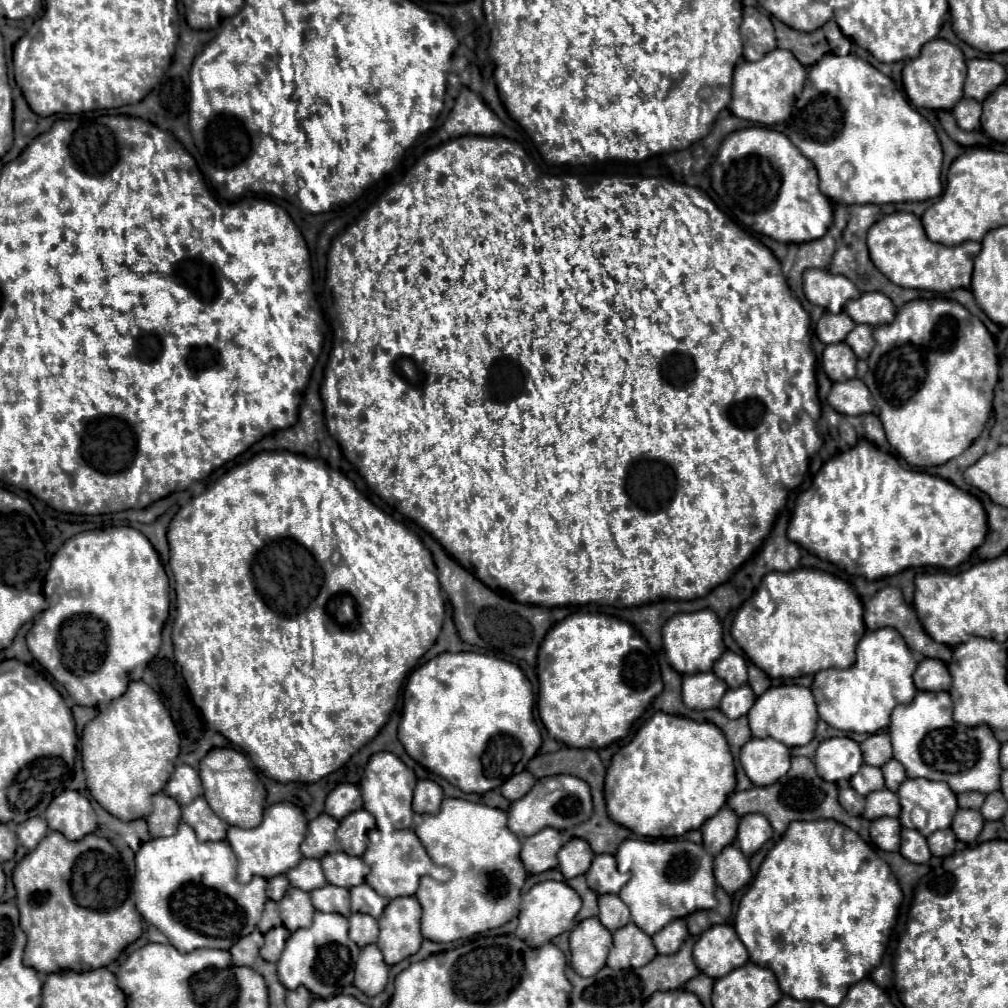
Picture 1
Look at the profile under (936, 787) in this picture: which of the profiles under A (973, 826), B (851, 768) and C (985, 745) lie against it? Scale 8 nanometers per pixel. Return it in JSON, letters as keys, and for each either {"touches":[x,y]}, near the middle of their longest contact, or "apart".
{"A":{"touches":[953,818]},"B":"apart","C":{"touches":[934,780]}}

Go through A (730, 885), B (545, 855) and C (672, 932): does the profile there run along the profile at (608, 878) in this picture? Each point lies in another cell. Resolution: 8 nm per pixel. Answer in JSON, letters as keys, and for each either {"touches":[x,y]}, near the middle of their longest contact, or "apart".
{"A":"apart","B":"apart","C":"apart"}

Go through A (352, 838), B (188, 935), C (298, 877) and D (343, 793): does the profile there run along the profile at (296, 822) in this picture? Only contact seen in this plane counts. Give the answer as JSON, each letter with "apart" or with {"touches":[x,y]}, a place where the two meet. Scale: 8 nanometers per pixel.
{"A":"apart","B":{"touches":[237,863]},"C":{"touches":[294,866]},"D":"apart"}

